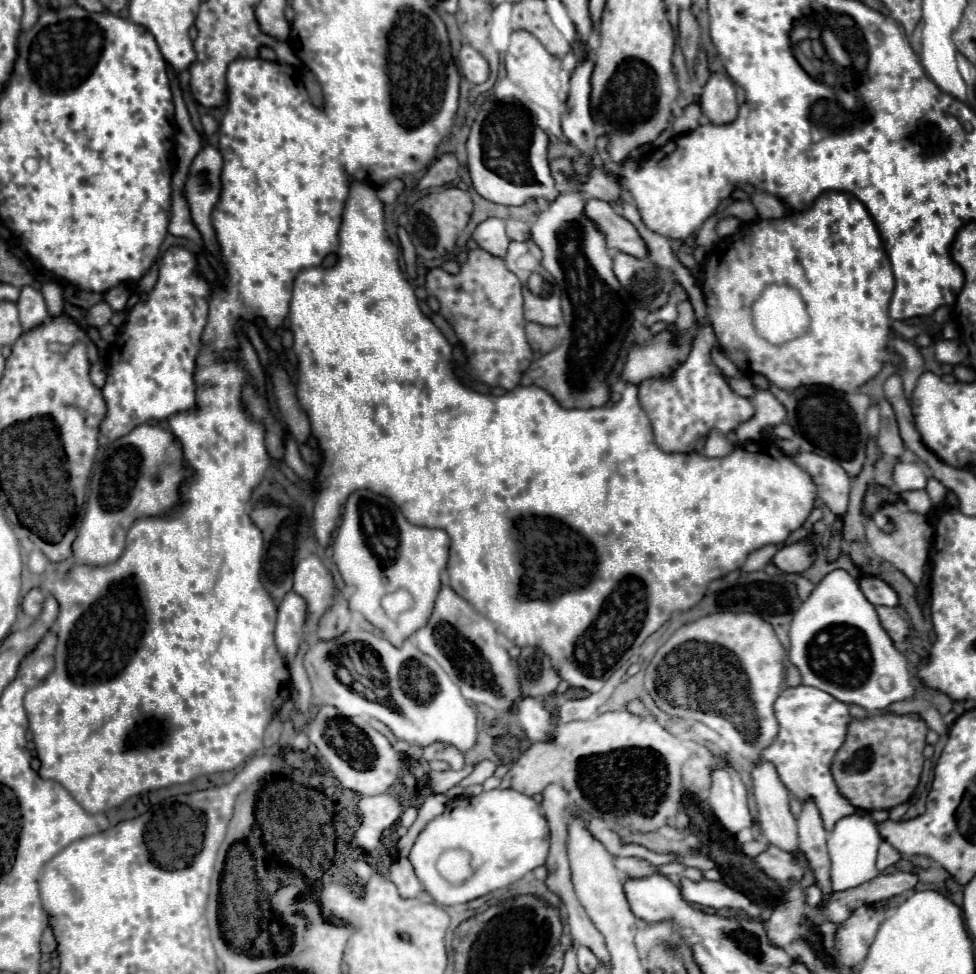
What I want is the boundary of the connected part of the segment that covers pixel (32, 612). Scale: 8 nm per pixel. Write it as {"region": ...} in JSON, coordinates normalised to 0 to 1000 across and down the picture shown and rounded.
{"region":[[[31,606],[27,612],[25,612],[25,618],[23,618],[23,628],[31,634],[39,634],[41,628],[43,628],[43,620],[45,620],[45,608],[43,606]]]}

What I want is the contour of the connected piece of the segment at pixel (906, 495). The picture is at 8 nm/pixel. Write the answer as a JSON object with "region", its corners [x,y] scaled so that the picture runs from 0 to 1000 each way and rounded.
{"region":[[[936,503],[936,505],[922,505],[922,513],[930,520],[932,526],[951,528],[953,524],[953,509],[949,503]]]}

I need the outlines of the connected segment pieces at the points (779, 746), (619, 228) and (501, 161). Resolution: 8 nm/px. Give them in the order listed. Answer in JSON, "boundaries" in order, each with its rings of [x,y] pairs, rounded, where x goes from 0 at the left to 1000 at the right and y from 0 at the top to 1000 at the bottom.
{"boundaries":[[[[820,702],[814,706],[805,706],[793,721],[793,729],[799,749],[795,760],[787,768],[783,768],[783,772],[779,772],[779,780],[791,782],[795,786],[797,797],[814,819],[818,819],[820,823],[834,821],[848,854],[861,840],[871,836],[885,836],[885,832],[869,825],[869,821],[861,817],[857,803],[850,795],[850,782],[863,766],[869,741],[873,739],[869,723],[857,719],[848,710]]],[[[602,203],[598,220],[611,230],[611,234],[621,242],[621,253],[641,259],[652,265],[662,265],[662,251],[652,238],[652,234],[637,224],[631,214],[619,205]]],[[[498,103],[492,107],[477,146],[480,177],[486,195],[508,209],[535,211],[545,203],[570,205],[574,195],[564,179],[561,138],[551,131],[537,109]]]]}

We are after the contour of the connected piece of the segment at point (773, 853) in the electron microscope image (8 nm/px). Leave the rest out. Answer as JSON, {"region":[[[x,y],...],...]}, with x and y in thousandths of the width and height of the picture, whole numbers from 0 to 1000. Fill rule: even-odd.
{"region":[[[787,867],[787,871],[773,881],[773,885],[787,901],[795,906],[807,906],[809,901],[820,906],[824,897],[822,887],[818,887],[811,877],[795,871],[793,867]]]}

